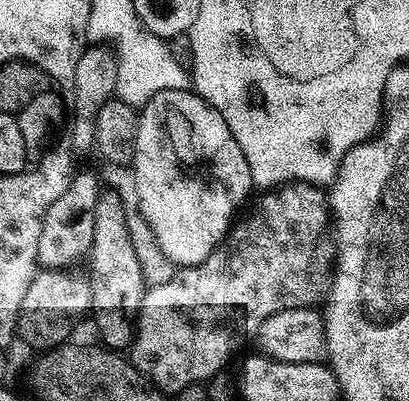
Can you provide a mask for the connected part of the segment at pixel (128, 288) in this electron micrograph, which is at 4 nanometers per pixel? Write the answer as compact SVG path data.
M106 188L95 203L95 239L91 243L91 251L87 258L89 277L87 284L91 287L91 317L97 320L97 333L100 344L114 351L121 351L132 342L137 313L145 298L146 283L143 273L139 271L139 263L135 259L135 250L131 248L131 238L127 231L127 215L130 210L125 201L115 190Z

